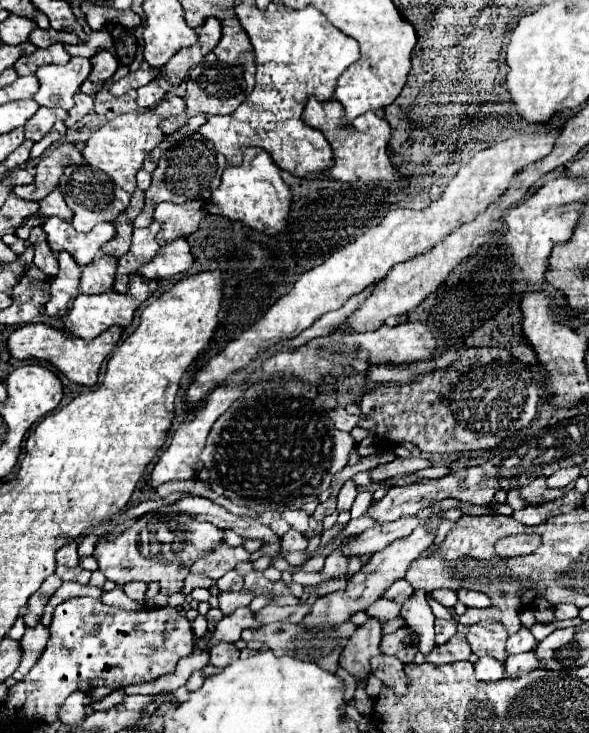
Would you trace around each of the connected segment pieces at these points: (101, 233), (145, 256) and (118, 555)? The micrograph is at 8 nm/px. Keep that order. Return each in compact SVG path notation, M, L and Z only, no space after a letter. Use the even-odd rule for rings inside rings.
M48 218L44 222L44 232L48 234L48 244L54 252L70 252L72 258L80 264L86 266L90 264L96 254L100 254L102 244L112 240L116 236L114 224L98 224L92 228L92 232L76 232L74 226L66 220L60 218Z
M134 228L130 250L122 258L118 258L118 274L116 274L114 288L118 292L126 292L128 276L136 272L140 266L144 266L146 262L150 262L156 256L158 248L160 246L156 242L156 236L150 232L150 228Z
M146 514L116 538L98 542L94 558L106 580L112 580L118 586L126 582L158 582L160 592L170 596L182 592L190 566L220 542L224 542L224 532L210 522L196 522L184 514Z

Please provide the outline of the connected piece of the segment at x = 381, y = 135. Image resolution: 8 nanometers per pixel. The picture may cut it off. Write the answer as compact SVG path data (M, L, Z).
M314 98L308 100L304 112L302 112L302 120L320 130L322 134L326 134L326 140L332 146L334 152L334 168L330 168L326 174L332 176L334 180L341 183L355 183L358 180L362 182L375 181L394 181L394 166L388 158L388 140L390 140L390 126L384 118L378 118L374 112L366 112L362 116L358 116L356 120L348 122L344 116L344 106L340 102L318 102Z

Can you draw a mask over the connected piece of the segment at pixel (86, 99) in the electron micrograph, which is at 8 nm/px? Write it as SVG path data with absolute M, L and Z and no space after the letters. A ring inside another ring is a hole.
M82 92L74 94L74 102L76 102L74 108L68 110L68 118L64 120L66 126L74 126L80 118L84 118L94 108L94 98L88 94L82 94Z

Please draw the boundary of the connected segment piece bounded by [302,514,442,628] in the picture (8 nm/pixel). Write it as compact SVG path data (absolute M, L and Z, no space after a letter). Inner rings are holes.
M436 514L434 518L428 520L428 526L432 528L432 532L426 530L426 526L418 526L414 530L412 536L408 538L400 538L396 542L392 542L390 546L386 546L380 554L372 554L372 558L362 566L362 570L358 574L354 574L350 580L348 580L348 586L340 592L332 592L332 594L326 594L322 598L318 598L312 606L312 612L304 618L302 624L306 626L312 626L312 628L322 628L322 626L334 626L334 624L342 624L342 622L348 622L356 612L366 612L368 606L372 602L376 602L378 598L384 596L384 592L400 578L406 576L406 570L410 566L412 560L416 560L420 556L422 550L426 550L432 540L434 540L434 534L438 530L442 522L442 514Z

